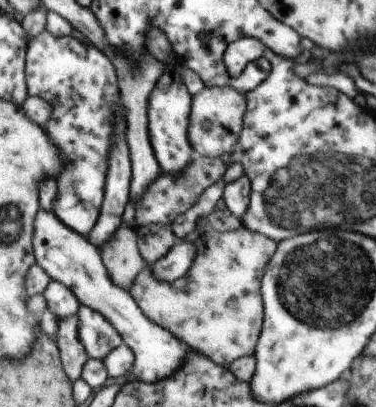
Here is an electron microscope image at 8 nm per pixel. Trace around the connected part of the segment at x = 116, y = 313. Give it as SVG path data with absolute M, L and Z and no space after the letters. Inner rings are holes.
M40 208L35 219L33 244L37 263L50 274L50 277L69 287L82 305L94 308L106 316L106 319L109 319L121 333L125 343L134 350L135 366L129 378L154 383L169 378L184 367L185 359L189 357L190 347L171 331L152 321L141 310L137 299L110 279L101 249L88 237L70 229L54 211Z

